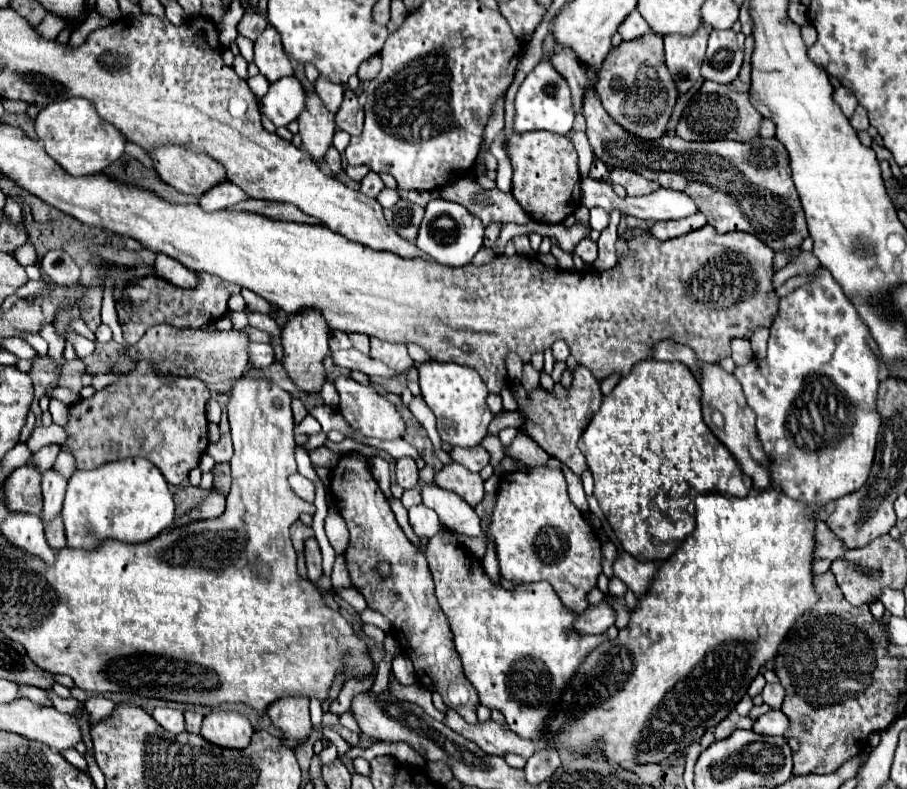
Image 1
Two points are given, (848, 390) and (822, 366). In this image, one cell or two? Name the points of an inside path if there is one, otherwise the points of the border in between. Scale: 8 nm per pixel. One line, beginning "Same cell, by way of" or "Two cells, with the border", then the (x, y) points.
Same cell, by way of (836, 375)

